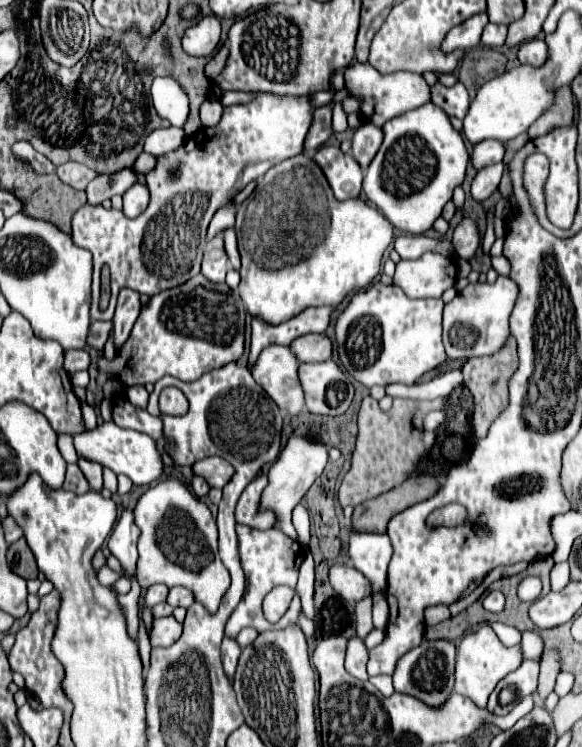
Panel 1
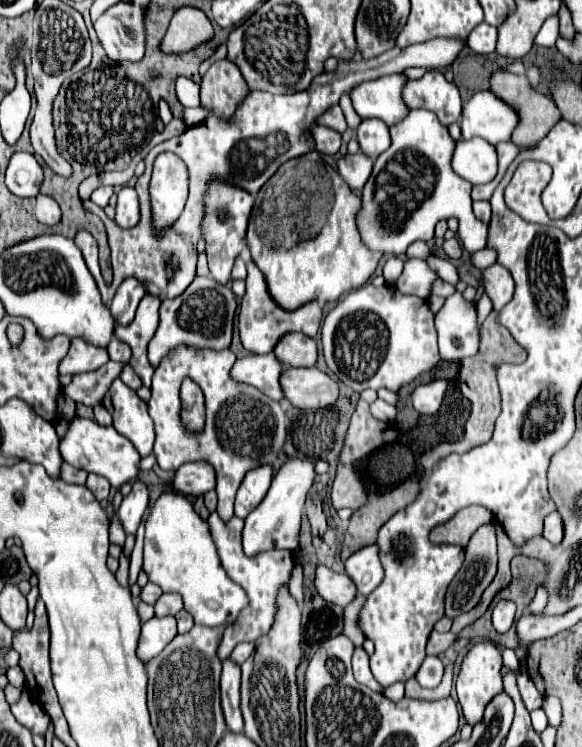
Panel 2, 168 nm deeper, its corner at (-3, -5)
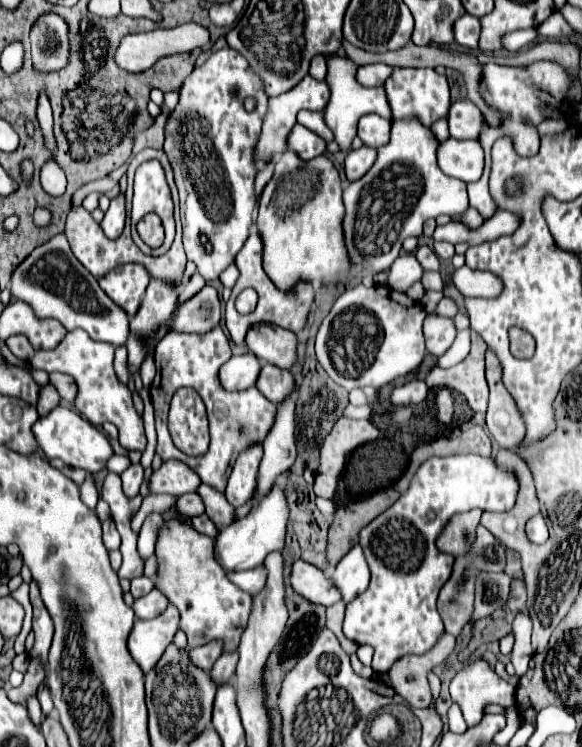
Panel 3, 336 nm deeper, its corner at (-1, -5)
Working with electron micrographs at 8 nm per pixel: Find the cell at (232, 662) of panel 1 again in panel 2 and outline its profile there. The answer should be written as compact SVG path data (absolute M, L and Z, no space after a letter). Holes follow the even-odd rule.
M222 661L222 709L226 717L228 731L242 731L242 715L240 715L240 665Z

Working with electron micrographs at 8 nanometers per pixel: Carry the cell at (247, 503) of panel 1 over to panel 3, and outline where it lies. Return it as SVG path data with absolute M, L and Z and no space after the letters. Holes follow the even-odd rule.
M254 443L252 447L248 447L248 451L242 451L236 463L232 465L232 473L228 477L228 485L224 491L232 507L244 505L254 495L260 459L262 459L262 445Z

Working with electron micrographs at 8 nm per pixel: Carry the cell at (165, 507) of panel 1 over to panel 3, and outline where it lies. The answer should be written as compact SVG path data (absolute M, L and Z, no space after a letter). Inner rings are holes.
M178 517L168 519L158 535L158 577L156 589L160 589L172 605L180 611L180 629L188 637L188 649L206 645L210 641L222 641L222 653L236 651L240 635L248 623L252 597L240 587L232 585L226 571L212 555L212 539L196 535L196 531Z

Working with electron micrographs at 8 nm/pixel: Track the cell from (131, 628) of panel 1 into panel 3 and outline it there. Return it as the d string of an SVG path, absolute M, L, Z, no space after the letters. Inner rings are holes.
M150 494L143 499L142 504L131 520L132 530L139 533L146 517L153 512L163 513L169 510L175 503L176 498L167 494Z

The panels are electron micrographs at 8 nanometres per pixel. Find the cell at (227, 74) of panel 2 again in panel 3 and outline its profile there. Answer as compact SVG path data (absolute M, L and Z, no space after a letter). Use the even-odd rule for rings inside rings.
M224 47L212 53L204 65L194 67L192 75L184 79L178 105L168 115L164 151L180 193L184 251L206 281L218 279L234 263L236 253L250 235L256 205L254 177L258 173L254 147L266 111L268 95L264 83L260 83L260 77L238 51ZM246 97L258 99L252 113L244 109Z

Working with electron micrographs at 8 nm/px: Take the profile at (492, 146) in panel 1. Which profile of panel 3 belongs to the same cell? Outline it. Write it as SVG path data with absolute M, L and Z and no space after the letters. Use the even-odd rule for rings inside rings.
M446 139L438 147L438 167L464 183L476 181L482 177L484 169L484 151L478 141L456 141Z

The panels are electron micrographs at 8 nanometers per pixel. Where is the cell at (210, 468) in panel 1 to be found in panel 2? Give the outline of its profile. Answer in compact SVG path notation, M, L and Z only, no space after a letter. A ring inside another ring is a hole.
M196 461L196 463L186 463L176 471L172 487L182 495L198 497L212 491L214 483L216 483L214 467L210 467L210 463L206 461Z

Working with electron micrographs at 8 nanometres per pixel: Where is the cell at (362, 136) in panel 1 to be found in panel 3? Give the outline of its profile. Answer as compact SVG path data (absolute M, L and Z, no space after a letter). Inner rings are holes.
M364 115L358 123L358 137L368 147L382 147L390 139L390 121L380 115Z

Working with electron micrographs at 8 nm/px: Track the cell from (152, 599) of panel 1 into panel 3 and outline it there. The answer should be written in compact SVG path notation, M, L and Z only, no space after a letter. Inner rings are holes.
M136 577L136 579L130 581L130 585L132 585L130 593L132 593L134 599L138 599L138 597L142 597L142 595L146 595L154 589L154 583L148 577Z

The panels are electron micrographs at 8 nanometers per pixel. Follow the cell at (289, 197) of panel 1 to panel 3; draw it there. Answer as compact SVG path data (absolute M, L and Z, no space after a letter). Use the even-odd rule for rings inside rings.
M284 151L284 155L280 155L276 163L272 181L262 191L258 217L256 217L256 227L264 239L264 271L276 283L278 289L290 289L300 279L328 285L328 283L338 283L344 277L348 277L352 265L344 247L342 217L344 217L342 183L332 161L320 155L304 163L298 159L294 151Z

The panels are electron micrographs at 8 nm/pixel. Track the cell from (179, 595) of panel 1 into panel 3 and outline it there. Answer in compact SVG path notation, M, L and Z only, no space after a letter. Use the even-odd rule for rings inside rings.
M152 589L148 595L144 595L140 599L134 599L134 605L132 605L138 619L152 619L152 617L160 615L166 607L168 607L168 599L158 589Z

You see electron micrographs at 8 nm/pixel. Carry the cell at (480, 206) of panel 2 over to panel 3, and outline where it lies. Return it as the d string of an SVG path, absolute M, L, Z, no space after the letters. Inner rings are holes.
M468 207L464 215L458 215L458 217L454 216L451 219L453 221L466 223L466 225L468 225L468 227L472 227L472 229L474 229L474 227L480 227L480 225L484 223L484 219L480 217L480 213L478 213L476 209L472 209L472 207Z

